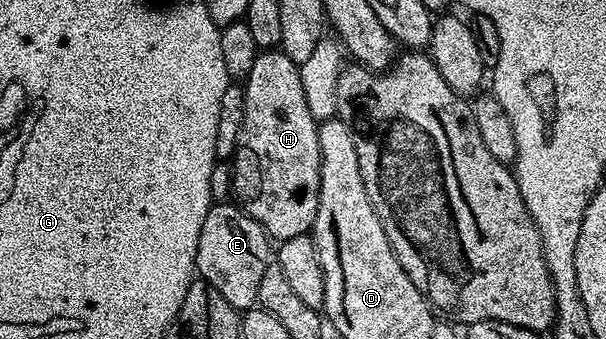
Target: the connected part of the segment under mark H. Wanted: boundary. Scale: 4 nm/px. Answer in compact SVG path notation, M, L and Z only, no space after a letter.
M279 48L260 51L242 84L244 114L236 153L230 158L231 192L240 208L268 232L269 238L281 242L294 235L308 233L316 218L320 198L320 130L317 114L310 111L308 96L306 91L302 91L300 66Z

